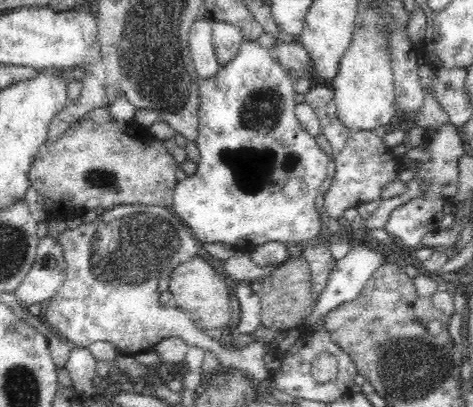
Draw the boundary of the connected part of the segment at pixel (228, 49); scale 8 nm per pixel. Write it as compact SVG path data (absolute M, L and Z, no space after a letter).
M213 20L212 27L214 54L217 61L223 66L237 55L244 40L236 25Z

